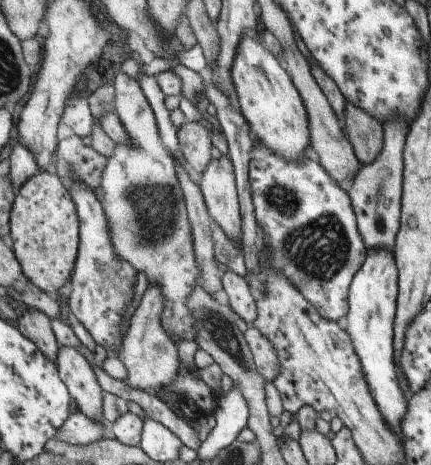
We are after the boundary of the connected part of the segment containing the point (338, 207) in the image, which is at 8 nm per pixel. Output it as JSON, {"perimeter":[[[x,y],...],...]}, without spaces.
{"perimeter":[[[272,152],[260,160],[249,161],[247,180],[260,234],[257,248],[262,246],[267,253],[263,256],[265,266],[283,275],[322,319],[336,323],[338,318],[346,315],[349,285],[366,254],[346,189],[338,186],[316,162],[305,157],[298,161],[285,160]]]}

